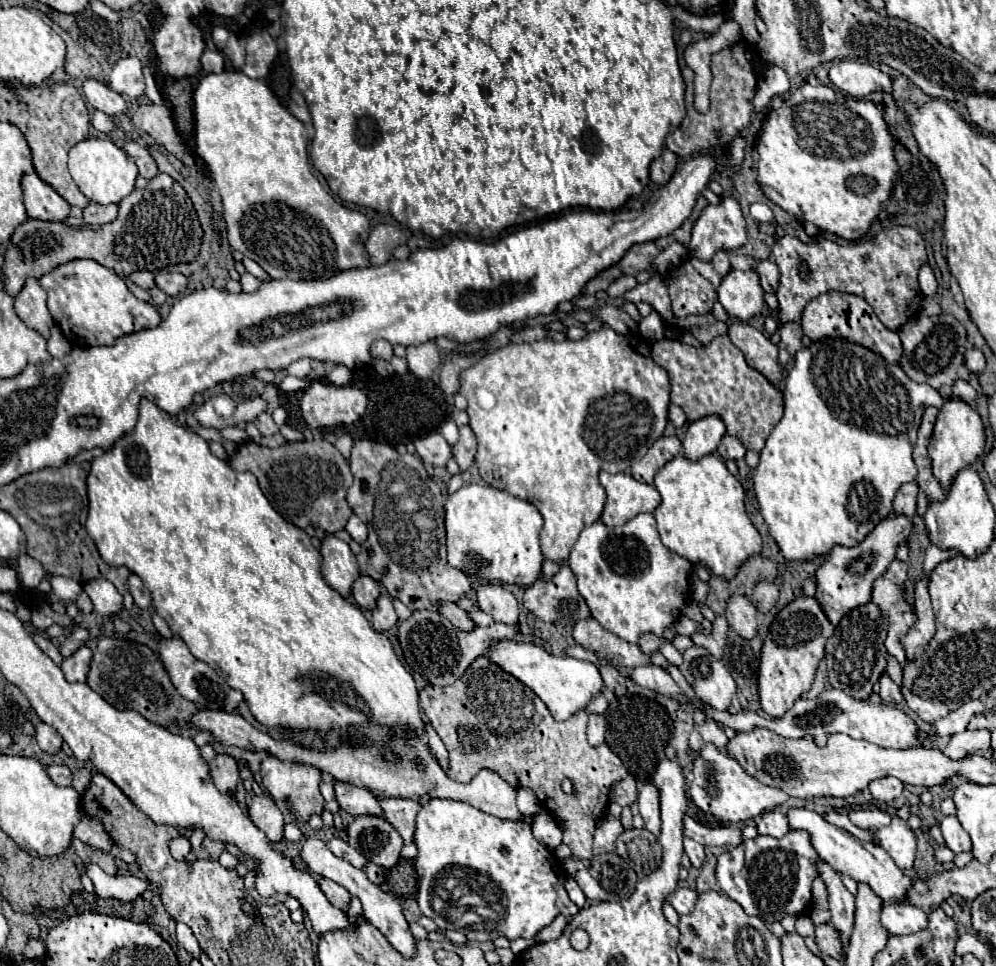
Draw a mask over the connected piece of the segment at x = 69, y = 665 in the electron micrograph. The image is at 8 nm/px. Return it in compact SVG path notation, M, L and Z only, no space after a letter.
M82 645L78 651L74 651L74 655L70 655L68 659L64 659L60 667L62 667L66 679L70 683L74 683L74 681L82 681L84 683L90 659L92 659L92 651L86 645Z

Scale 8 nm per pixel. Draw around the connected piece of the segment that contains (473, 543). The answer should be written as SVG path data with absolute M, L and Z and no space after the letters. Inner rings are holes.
M470 483L466 487L460 487L454 495L448 497L444 521L446 521L446 537L448 537L446 541L448 563L452 567L458 567L466 575L474 575L478 579L500 581L506 585L520 585L520 587L528 587L540 577L542 561L544 561L544 555L540 551L540 541L538 541L542 529L542 515L534 503L518 499L490 485Z

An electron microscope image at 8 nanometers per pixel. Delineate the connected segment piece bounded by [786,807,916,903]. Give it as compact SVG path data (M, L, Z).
M794 807L794 809L788 809L786 817L788 817L790 831L798 831L798 829L806 831L810 835L812 847L816 849L818 857L824 859L830 867L834 867L834 871L844 873L844 875L852 877L854 881L858 881L858 883L866 883L886 903L890 903L894 899L896 899L896 903L902 903L906 899L906 891L908 891L910 883L914 883L916 875L908 875L908 873L900 871L896 867L896 863L892 861L892 857L882 847L878 847L878 845L874 845L870 841L866 843L866 841L856 839L848 831L824 821L822 815L818 815L812 809Z

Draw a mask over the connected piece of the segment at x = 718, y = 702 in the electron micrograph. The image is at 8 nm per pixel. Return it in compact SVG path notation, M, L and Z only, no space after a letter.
M698 645L686 649L682 657L684 663L680 671L696 697L718 711L728 711L736 693L736 683L724 663Z

